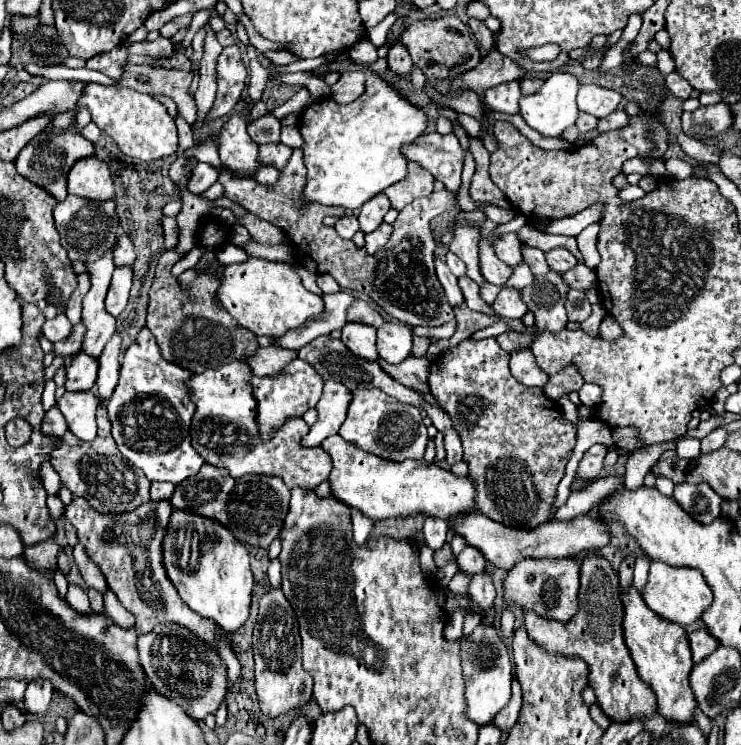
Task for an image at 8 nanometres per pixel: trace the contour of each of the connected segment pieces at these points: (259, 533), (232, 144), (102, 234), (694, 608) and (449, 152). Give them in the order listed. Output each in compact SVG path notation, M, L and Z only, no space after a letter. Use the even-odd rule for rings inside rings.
M203 464L203 468L183 480L171 496L171 504L179 510L189 510L199 516L215 518L225 528L233 532L233 536L241 544L261 546L267 548L275 536L279 536L283 528L283 520L287 516L291 490L283 484L279 478L269 476L243 476L243 478L231 478L229 472L223 472L223 468L213 468L211 464Z
M243 114L233 116L223 126L217 144L223 166L245 172L263 186L273 186L279 182L281 172L275 166L263 164L259 160L259 144L255 144L247 134L247 124L243 120ZM245 144L249 146L245 148Z
M69 194L63 202L55 206L53 216L55 216L55 226L61 234L61 244L69 252L71 260L81 260L81 262L99 260L99 256L103 256L103 252L117 242L119 218L113 200L97 202Z
M655 560L655 562L651 562L649 582L645 586L643 600L661 618L687 626L687 624L697 622L701 618L701 614L709 608L709 604L713 602L713 592L699 570L685 568L685 566L669 566L669 564Z
M423 134L421 140L415 140L415 144L407 148L407 158L423 164L423 168L427 168L435 180L443 182L447 190L457 192L461 186L465 150L455 134Z

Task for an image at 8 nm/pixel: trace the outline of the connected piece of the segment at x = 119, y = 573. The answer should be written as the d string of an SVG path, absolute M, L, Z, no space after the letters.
M73 498L71 506L65 508L65 518L75 526L79 542L85 546L87 556L101 568L109 588L115 592L119 602L135 616L135 632L147 634L157 624L179 624L189 628L195 636L205 640L217 650L217 640L225 640L227 646L237 654L233 636L219 624L193 612L179 598L177 588L169 580L163 568L163 538L169 526L173 508L169 500L143 502L139 508L125 514L101 514L89 506L83 498Z

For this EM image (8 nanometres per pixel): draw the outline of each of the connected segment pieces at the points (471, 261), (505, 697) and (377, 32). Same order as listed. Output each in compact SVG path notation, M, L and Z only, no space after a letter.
M453 226L451 232L453 232L455 240L451 242L449 250L455 252L465 262L467 276L471 280L475 280L479 286L487 284L487 280L483 278L481 268L479 268L479 232L477 232L477 228Z
M479 624L471 640L463 640L463 674L467 680L467 688L465 688L467 716L479 726L491 724L495 714L509 704L511 678L513 678L513 664L509 652L493 626L483 628Z
M391 12L389 16L385 16L375 28L369 28L367 30L367 34L369 34L369 40L373 42L373 46L377 46L377 48L381 48L383 44L385 44L385 36L387 36L387 32L391 30L391 26L397 22L397 14L395 12Z

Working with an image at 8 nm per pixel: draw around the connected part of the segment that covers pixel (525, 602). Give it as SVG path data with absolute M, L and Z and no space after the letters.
M527 558L517 562L505 572L503 580L507 606L531 610L547 620L567 622L577 612L577 590L579 590L579 562L575 558L565 560L539 560Z

